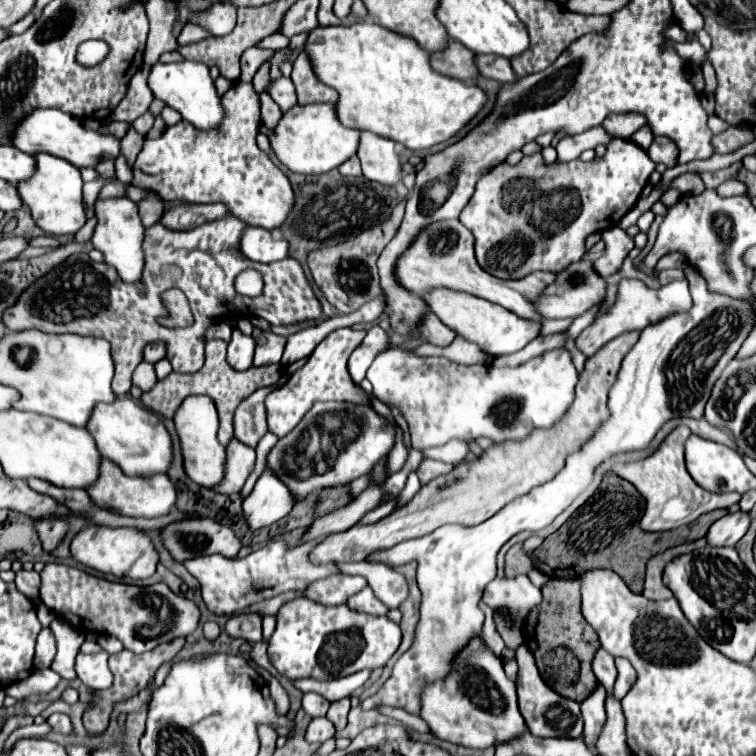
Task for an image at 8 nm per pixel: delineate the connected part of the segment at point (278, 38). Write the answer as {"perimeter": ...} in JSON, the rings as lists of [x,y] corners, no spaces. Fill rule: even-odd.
{"perimeter":[[[274,34],[266,40],[262,40],[258,46],[260,48],[272,48],[272,50],[280,50],[280,48],[286,48],[290,44],[290,40],[284,36],[284,34]]]}

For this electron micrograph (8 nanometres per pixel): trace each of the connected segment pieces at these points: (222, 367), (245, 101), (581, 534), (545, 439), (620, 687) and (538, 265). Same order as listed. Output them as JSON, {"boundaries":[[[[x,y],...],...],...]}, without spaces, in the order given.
{"boundaries":[[[[208,340],[206,342],[206,362],[198,372],[192,372],[192,374],[170,372],[166,378],[158,380],[152,386],[152,390],[142,394],[142,398],[140,398],[142,404],[146,408],[154,410],[160,416],[172,418],[186,396],[190,396],[190,394],[208,394],[214,400],[214,404],[218,408],[218,414],[220,414],[218,438],[220,438],[222,444],[228,444],[230,438],[232,438],[232,418],[234,418],[234,412],[236,412],[238,404],[242,400],[246,400],[258,388],[278,382],[278,378],[282,376],[282,366],[280,364],[268,364],[268,366],[260,366],[260,368],[252,366],[252,368],[242,370],[242,372],[232,370],[232,366],[226,362],[226,348],[228,348],[228,342],[224,342],[224,340]]],[[[236,82],[224,96],[222,104],[226,108],[226,118],[220,130],[202,132],[196,130],[190,122],[180,120],[180,124],[166,128],[166,132],[156,138],[144,142],[142,152],[134,162],[134,186],[152,188],[164,200],[182,200],[194,204],[208,204],[208,202],[222,202],[228,210],[238,216],[240,220],[248,222],[250,226],[260,226],[266,230],[276,230],[284,224],[292,206],[296,206],[296,196],[288,176],[274,166],[274,162],[258,148],[256,136],[260,126],[260,98],[252,86],[252,82]]],[[[608,474],[600,490],[582,508],[578,508],[576,514],[572,514],[570,520],[558,530],[560,536],[558,532],[548,536],[532,552],[532,560],[538,566],[538,570],[548,574],[550,578],[576,578],[586,570],[610,568],[624,578],[624,582],[628,584],[632,592],[638,594],[642,592],[646,562],[652,556],[676,544],[692,542],[696,538],[706,536],[708,528],[726,514],[726,510],[712,510],[712,512],[702,514],[696,522],[684,528],[676,528],[672,532],[650,534],[650,532],[644,532],[638,524],[642,510],[644,510],[644,498],[638,494],[638,490],[630,482],[618,478],[616,474]]],[[[640,332],[622,334],[622,336],[606,342],[594,356],[590,356],[586,360],[586,366],[580,372],[580,380],[578,380],[578,388],[576,388],[576,400],[568,408],[568,412],[562,416],[562,420],[558,420],[552,428],[548,428],[548,430],[532,430],[532,434],[526,440],[520,440],[520,442],[504,442],[504,444],[498,444],[498,446],[494,444],[484,452],[482,458],[476,458],[472,462],[456,464],[452,472],[442,474],[442,476],[430,480],[428,484],[424,484],[406,506],[396,508],[386,518],[382,518],[382,520],[378,520],[374,524],[366,524],[366,526],[358,524],[358,526],[354,526],[354,528],[350,528],[346,532],[330,534],[326,540],[322,540],[318,546],[312,548],[310,562],[316,564],[316,566],[318,564],[340,564],[340,562],[360,562],[360,560],[368,558],[370,554],[380,552],[380,550],[388,550],[388,548],[392,548],[392,546],[396,546],[396,544],[400,544],[404,540],[422,538],[422,536],[434,532],[436,528],[440,528],[444,524],[462,524],[462,526],[480,524],[480,522],[492,518],[500,508],[504,508],[512,500],[516,500],[516,498],[528,494],[532,488],[542,486],[544,482],[552,480],[564,468],[566,456],[570,452],[576,452],[586,442],[586,438],[608,418],[608,406],[606,406],[608,390],[610,390],[610,386],[614,386],[616,374],[620,370],[620,364],[624,360],[624,356],[630,352],[630,348],[636,344],[638,336],[640,336]]],[[[616,658],[616,668],[618,668],[618,680],[614,686],[614,698],[622,700],[626,692],[632,688],[632,684],[636,682],[636,670],[626,658]]],[[[614,138],[606,146],[606,154],[590,162],[572,160],[568,164],[554,162],[544,164],[540,152],[524,156],[516,166],[506,162],[488,170],[476,184],[476,192],[460,214],[460,222],[476,238],[476,260],[492,276],[498,278],[524,278],[532,272],[554,272],[558,274],[568,264],[584,256],[584,242],[590,234],[618,226],[622,216],[638,202],[642,188],[648,184],[656,164],[650,160],[632,140]]]]}

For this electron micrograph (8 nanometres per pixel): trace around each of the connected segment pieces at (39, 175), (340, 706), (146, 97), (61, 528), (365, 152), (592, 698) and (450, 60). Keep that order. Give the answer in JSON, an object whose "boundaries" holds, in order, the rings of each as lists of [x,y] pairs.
{"boundaries":[[[[36,154],[36,172],[30,180],[20,182],[18,194],[22,202],[30,208],[36,224],[54,236],[60,234],[76,234],[86,224],[84,196],[82,196],[82,176],[76,166],[66,160],[60,160],[52,154]]],[[[344,698],[330,704],[328,714],[326,714],[326,716],[328,716],[328,718],[330,718],[330,722],[336,726],[336,730],[342,730],[342,728],[346,726],[350,708],[350,698]]],[[[144,64],[142,70],[132,77],[126,96],[112,112],[112,120],[124,120],[124,122],[132,124],[138,116],[142,116],[148,110],[148,106],[154,98],[152,90],[148,90],[148,82],[146,82],[150,70],[151,66]]],[[[44,518],[44,520],[34,520],[36,532],[40,534],[40,542],[46,552],[52,552],[62,536],[66,534],[66,522],[62,518]]],[[[362,132],[358,158],[368,180],[384,186],[394,186],[402,180],[402,160],[396,150],[396,142],[372,132]]],[[[598,684],[598,688],[584,702],[580,702],[584,716],[584,742],[590,750],[596,750],[596,740],[606,724],[604,702],[606,702],[606,690],[602,684]]],[[[450,40],[444,52],[430,56],[434,70],[440,70],[442,74],[464,82],[476,82],[480,76],[480,72],[476,72],[474,58],[476,54],[472,54],[472,50],[468,50],[466,46],[460,46],[460,42],[456,40]]]]}

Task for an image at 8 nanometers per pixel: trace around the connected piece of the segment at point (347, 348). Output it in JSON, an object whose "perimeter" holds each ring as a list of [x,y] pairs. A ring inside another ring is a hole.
{"perimeter":[[[338,328],[330,332],[324,342],[316,346],[316,350],[308,356],[306,364],[298,368],[288,382],[278,388],[276,392],[268,394],[266,398],[266,412],[268,412],[268,428],[274,432],[278,438],[286,436],[288,432],[294,430],[294,426],[302,420],[302,416],[310,410],[310,406],[318,400],[344,400],[344,402],[362,402],[368,404],[368,398],[360,388],[352,382],[346,362],[352,354],[352,350],[364,340],[366,330],[354,330],[354,328]]]}

